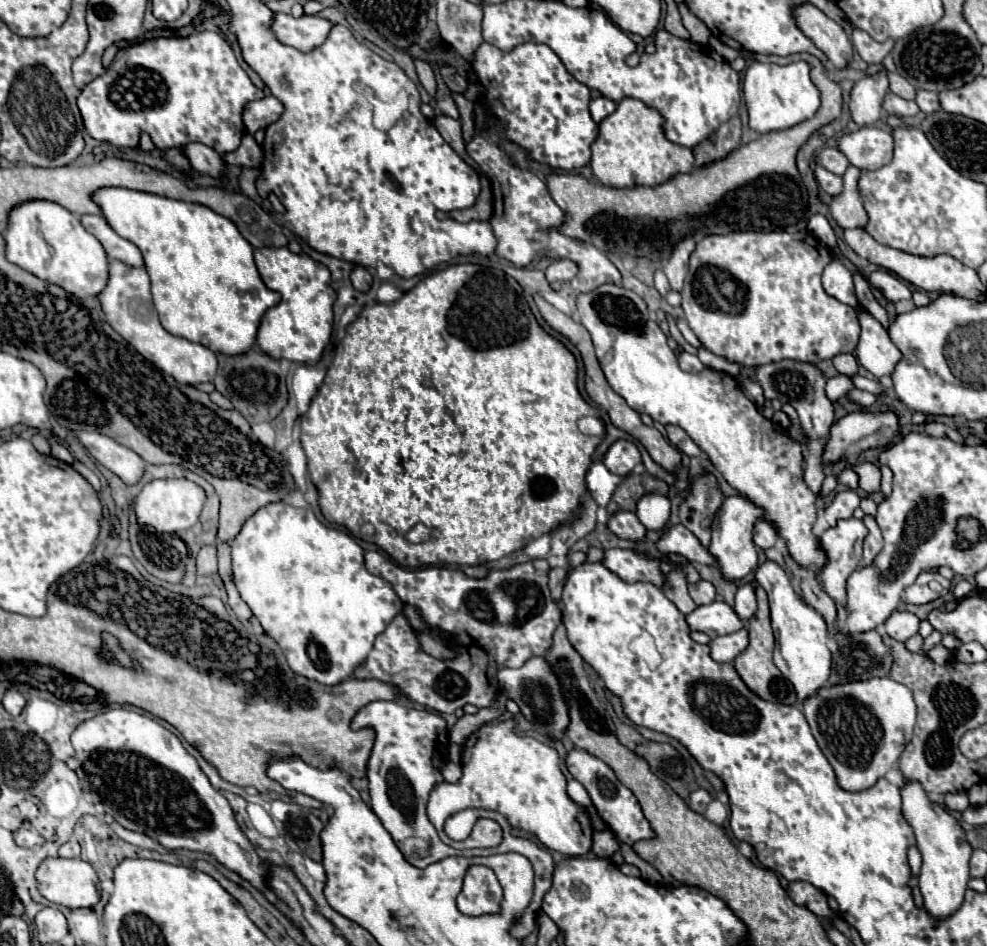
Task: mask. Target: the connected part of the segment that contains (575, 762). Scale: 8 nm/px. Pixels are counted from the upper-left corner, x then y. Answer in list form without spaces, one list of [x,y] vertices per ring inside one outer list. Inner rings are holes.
[[[571,749],[567,753],[567,759],[565,759],[565,765],[569,769],[569,773],[587,789],[597,813],[601,815],[601,819],[611,827],[611,831],[627,845],[633,845],[635,841],[641,841],[641,839],[649,839],[653,837],[653,831],[649,827],[649,821],[643,817],[641,813],[641,805],[639,801],[635,799],[635,795],[619,783],[615,771],[605,763],[601,761],[599,757],[583,751],[583,749]]]

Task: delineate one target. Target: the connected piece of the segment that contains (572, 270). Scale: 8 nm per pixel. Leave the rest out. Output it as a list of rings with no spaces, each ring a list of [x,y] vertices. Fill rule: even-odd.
[[[569,259],[555,261],[545,271],[545,277],[547,277],[549,283],[553,283],[553,281],[565,283],[565,281],[571,281],[575,275],[577,275],[577,265],[573,261],[569,261]]]

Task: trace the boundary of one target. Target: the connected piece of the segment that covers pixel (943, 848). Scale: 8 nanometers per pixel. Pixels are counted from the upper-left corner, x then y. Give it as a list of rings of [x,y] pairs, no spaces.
[[[907,781],[901,787],[901,799],[903,799],[903,817],[913,827],[917,849],[923,857],[923,867],[919,873],[919,889],[925,899],[925,909],[937,917],[943,919],[951,915],[961,903],[969,881],[969,857],[971,857],[971,845],[965,837],[965,831],[961,829],[959,821],[937,801],[917,785],[917,781]]]

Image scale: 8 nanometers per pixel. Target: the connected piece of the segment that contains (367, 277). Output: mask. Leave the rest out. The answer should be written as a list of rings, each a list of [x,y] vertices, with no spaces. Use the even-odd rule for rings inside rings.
[[[361,265],[353,267],[353,271],[351,271],[351,283],[353,283],[353,287],[357,291],[367,291],[371,287],[371,279],[373,277],[371,277],[371,273],[365,267],[361,267]]]

